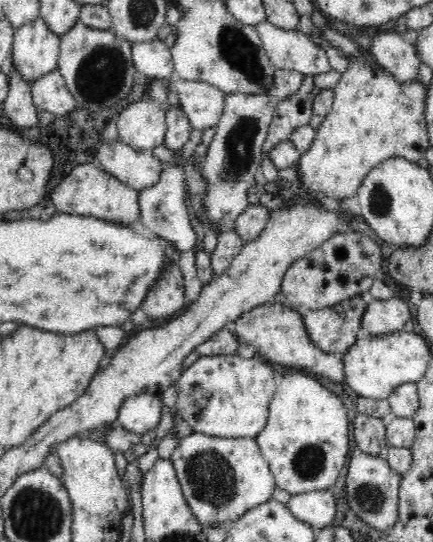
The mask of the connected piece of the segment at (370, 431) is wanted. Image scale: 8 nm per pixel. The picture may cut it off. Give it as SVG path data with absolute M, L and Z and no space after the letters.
M357 413L353 418L353 438L358 452L371 455L379 455L389 446L382 419L363 413Z

